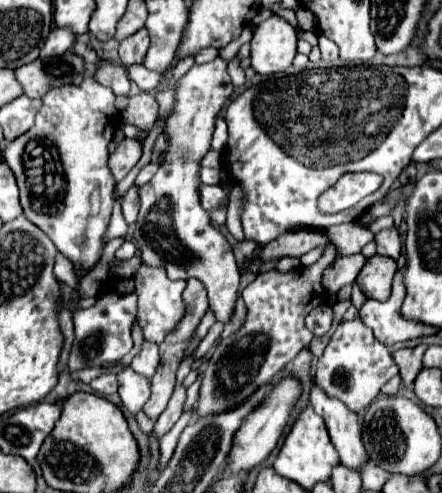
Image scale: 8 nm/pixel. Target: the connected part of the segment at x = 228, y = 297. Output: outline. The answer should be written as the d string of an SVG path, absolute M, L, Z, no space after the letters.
M222 58L202 66L194 64L176 82L174 110L164 128L168 154L156 176L140 188L142 206L134 228L134 242L142 252L142 262L152 268L164 268L170 280L198 278L208 290L210 310L222 324L228 324L234 316L240 270L226 236L212 224L200 204L200 160L210 150L216 118L230 94L232 82Z

